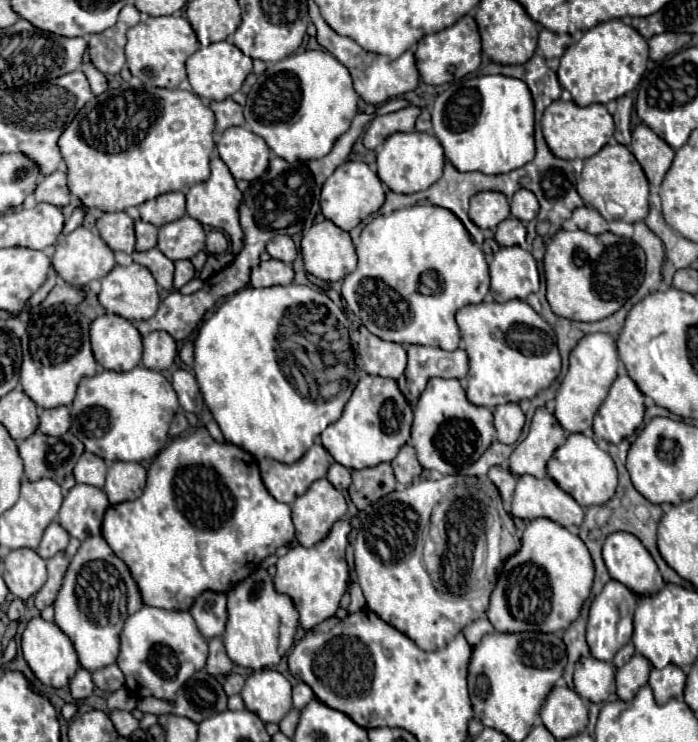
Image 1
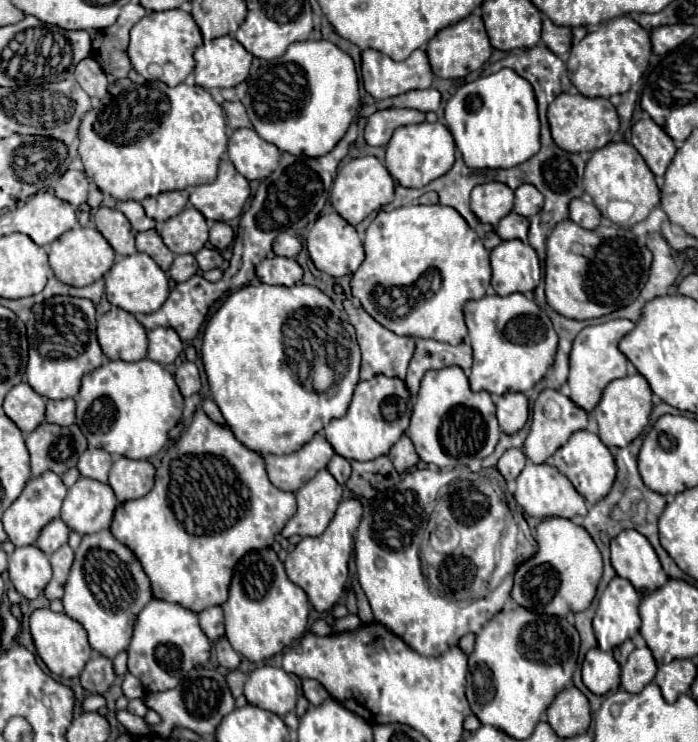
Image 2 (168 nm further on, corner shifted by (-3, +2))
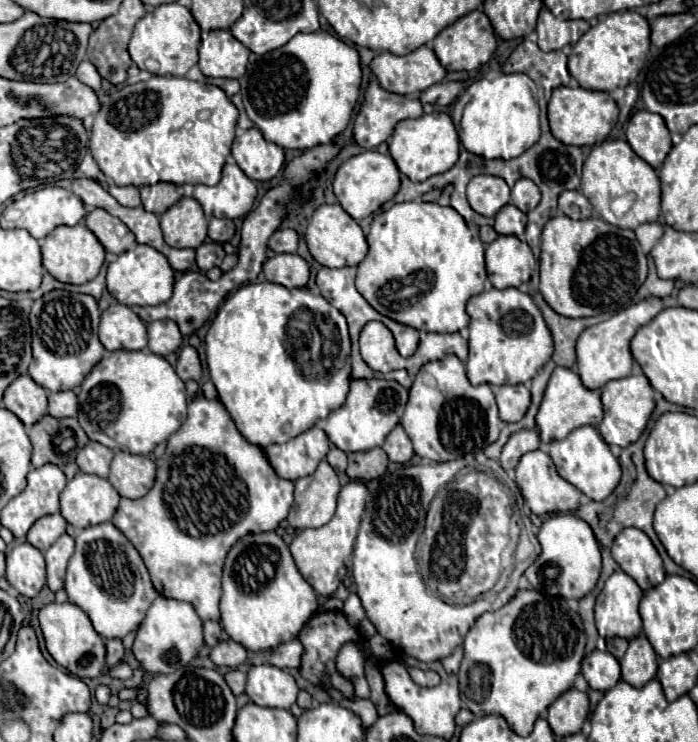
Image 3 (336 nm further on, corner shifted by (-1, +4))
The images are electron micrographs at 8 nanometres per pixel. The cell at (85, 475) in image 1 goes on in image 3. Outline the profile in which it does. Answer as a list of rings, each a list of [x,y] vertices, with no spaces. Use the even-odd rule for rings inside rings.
[[[89,441],[87,447],[83,447],[83,451],[79,451],[77,465],[83,473],[93,473],[93,475],[99,475],[99,477],[107,477],[111,459],[113,459],[111,449],[107,449],[101,443]]]

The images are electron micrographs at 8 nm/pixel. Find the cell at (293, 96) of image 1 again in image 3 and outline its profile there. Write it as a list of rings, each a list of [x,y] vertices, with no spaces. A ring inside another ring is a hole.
[[[297,33],[287,45],[257,57],[247,73],[239,79],[241,97],[249,119],[259,127],[263,137],[271,143],[277,143],[283,149],[313,149],[317,145],[329,143],[337,137],[351,121],[353,109],[359,99],[361,87],[361,63],[357,51],[343,43],[341,39],[325,33]]]

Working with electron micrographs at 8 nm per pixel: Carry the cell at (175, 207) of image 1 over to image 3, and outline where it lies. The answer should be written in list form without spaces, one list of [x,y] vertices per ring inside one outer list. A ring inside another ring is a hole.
[[[157,183],[157,185],[145,185],[141,189],[141,201],[143,207],[155,215],[165,213],[169,207],[173,207],[183,197],[183,187],[173,183]]]

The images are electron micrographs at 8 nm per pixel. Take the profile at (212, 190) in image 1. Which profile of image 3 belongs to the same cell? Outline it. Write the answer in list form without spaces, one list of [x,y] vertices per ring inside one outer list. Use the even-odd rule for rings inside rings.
[[[229,157],[223,167],[221,181],[213,187],[195,185],[191,197],[201,203],[207,217],[235,219],[247,215],[257,197],[257,187],[239,169],[233,157]]]

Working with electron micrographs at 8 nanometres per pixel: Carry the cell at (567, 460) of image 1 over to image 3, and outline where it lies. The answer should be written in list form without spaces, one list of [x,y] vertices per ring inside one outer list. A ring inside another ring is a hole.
[[[589,425],[577,427],[575,431],[571,431],[571,435],[567,435],[567,439],[551,443],[549,455],[551,455],[559,475],[593,501],[603,501],[619,483],[619,475],[621,475],[619,461],[613,457],[613,453],[609,451],[609,445],[601,439],[597,429],[593,429]]]

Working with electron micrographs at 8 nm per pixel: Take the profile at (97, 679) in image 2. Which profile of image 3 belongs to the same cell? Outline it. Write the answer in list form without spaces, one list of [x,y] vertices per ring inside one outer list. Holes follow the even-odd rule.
[[[111,639],[111,641],[107,641],[107,643],[105,643],[105,649],[107,649],[105,669],[111,669],[111,667],[115,667],[115,665],[121,661],[125,649],[123,649],[123,645],[121,645],[119,639]]]

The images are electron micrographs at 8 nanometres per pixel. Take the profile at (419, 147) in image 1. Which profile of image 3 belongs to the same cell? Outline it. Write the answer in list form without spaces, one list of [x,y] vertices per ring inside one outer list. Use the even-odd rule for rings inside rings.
[[[429,113],[417,119],[403,119],[397,123],[389,141],[389,153],[397,169],[411,181],[425,181],[437,173],[449,171],[459,159],[459,135],[447,113]]]

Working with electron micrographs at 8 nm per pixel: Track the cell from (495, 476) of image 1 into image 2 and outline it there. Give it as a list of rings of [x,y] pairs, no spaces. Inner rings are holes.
[[[509,449],[509,451],[505,451],[503,457],[499,459],[497,469],[499,469],[499,473],[501,473],[507,481],[513,481],[513,479],[517,479],[517,475],[523,471],[525,463],[527,463],[527,457],[525,457],[523,449]]]

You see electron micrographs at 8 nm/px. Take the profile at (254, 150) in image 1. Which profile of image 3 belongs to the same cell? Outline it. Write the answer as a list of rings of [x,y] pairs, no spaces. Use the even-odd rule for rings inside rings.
[[[257,127],[247,129],[235,137],[231,155],[235,157],[241,171],[253,181],[273,179],[285,165],[283,149],[267,141]]]

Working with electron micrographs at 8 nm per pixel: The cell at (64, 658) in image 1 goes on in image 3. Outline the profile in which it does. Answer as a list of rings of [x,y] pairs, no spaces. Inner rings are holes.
[[[49,603],[39,611],[39,625],[45,637],[45,647],[49,655],[57,661],[57,665],[65,667],[71,675],[99,677],[105,665],[105,641],[95,633],[89,617],[73,603]]]

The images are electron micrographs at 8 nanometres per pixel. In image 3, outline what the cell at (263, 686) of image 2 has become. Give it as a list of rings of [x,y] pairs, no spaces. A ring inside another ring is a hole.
[[[257,665],[249,669],[245,693],[255,705],[289,709],[297,699],[299,687],[287,671],[275,665]]]

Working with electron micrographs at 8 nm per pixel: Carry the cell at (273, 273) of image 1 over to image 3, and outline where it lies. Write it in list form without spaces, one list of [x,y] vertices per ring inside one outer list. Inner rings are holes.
[[[275,255],[263,263],[263,277],[283,287],[305,287],[309,281],[309,265],[299,255]]]

